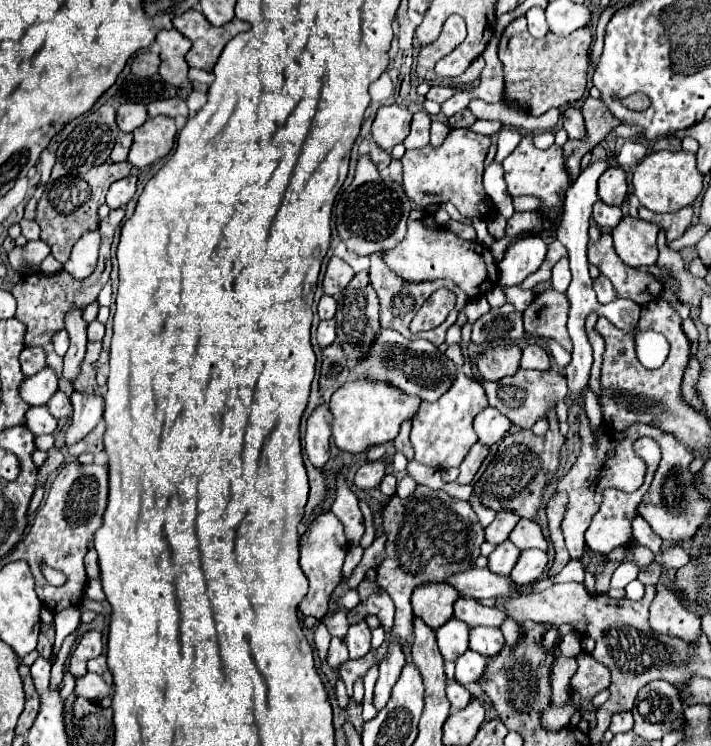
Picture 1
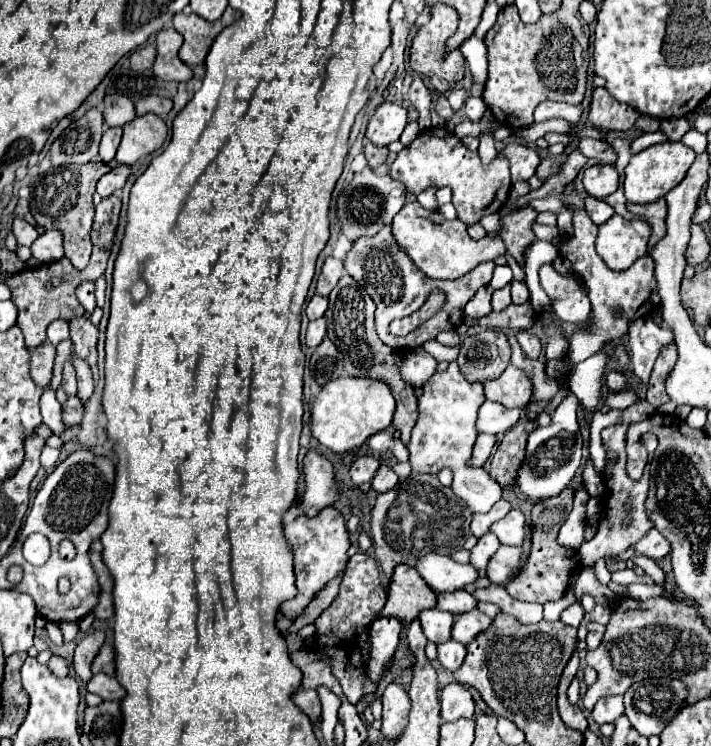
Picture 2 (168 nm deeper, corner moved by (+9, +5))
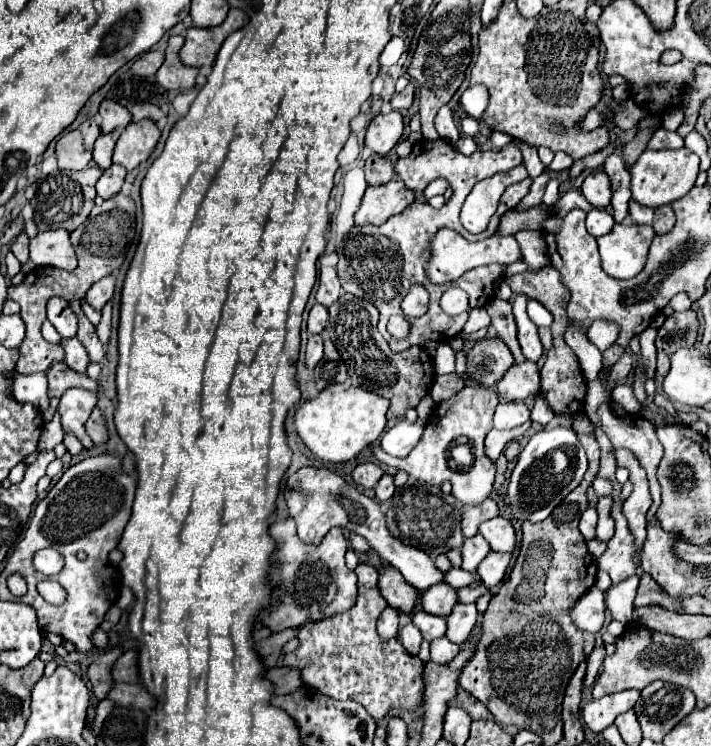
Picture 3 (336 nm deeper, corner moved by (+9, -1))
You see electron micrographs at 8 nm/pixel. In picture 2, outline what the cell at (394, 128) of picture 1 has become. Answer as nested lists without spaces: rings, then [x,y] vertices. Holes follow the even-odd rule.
[[[384,102],[370,116],[366,138],[376,146],[388,146],[390,142],[400,138],[406,122],[406,110],[402,106]]]

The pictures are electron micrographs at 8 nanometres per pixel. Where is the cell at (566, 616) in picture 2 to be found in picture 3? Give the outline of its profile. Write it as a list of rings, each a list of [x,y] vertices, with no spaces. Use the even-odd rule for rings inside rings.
[[[592,586],[576,604],[572,610],[572,620],[578,628],[596,634],[604,624],[606,604],[604,604],[604,592]]]

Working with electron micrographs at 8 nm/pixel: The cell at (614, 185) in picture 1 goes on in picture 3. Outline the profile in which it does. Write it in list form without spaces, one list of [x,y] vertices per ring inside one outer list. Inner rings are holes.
[[[594,170],[584,178],[582,184],[582,194],[584,198],[594,206],[594,208],[606,208],[610,204],[612,198],[612,190],[610,190],[610,180],[602,170]]]

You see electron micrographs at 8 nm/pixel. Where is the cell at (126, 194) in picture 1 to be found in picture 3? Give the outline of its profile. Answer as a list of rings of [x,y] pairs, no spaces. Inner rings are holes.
[[[112,164],[110,168],[106,168],[102,172],[100,180],[96,182],[98,196],[102,196],[106,200],[106,198],[112,198],[114,194],[118,194],[122,184],[124,184],[124,176],[126,176],[126,170],[122,166],[118,166],[118,164]]]

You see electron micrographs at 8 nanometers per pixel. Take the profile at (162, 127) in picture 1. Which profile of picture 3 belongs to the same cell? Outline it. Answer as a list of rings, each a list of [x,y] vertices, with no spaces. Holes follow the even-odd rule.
[[[152,120],[130,122],[116,142],[112,160],[130,172],[140,162],[148,160],[148,156],[154,152],[158,144],[158,138],[160,130]]]

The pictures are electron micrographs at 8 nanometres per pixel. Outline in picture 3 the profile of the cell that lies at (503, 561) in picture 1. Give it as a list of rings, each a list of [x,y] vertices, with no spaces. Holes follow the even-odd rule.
[[[476,534],[464,540],[460,552],[462,552],[462,568],[474,572],[482,562],[482,558],[486,558],[486,554],[490,552],[490,546],[486,546],[486,540],[480,534]]]

